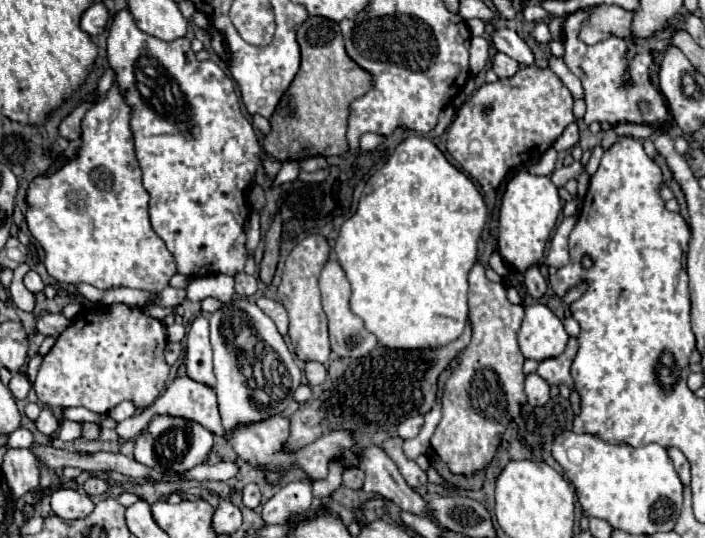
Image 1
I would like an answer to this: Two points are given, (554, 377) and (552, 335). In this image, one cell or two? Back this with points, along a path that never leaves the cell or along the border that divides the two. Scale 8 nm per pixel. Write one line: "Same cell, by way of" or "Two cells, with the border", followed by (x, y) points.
Two cells, with the border (539, 363), (543, 362), (544, 360), (554, 359), (555, 357), (561, 356), (566, 351), (568, 340), (571, 337)

